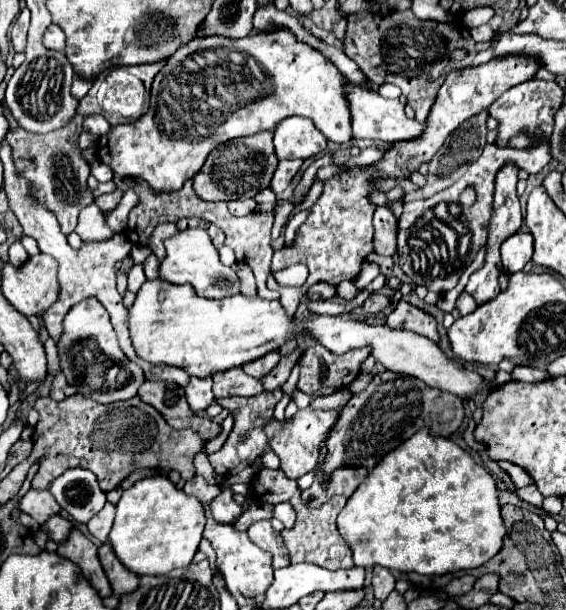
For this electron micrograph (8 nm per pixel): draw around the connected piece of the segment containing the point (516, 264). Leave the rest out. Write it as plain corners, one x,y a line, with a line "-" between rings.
512,234
510,238
506,238
500,246
500,254
502,254
502,266
508,274
520,272
526,262
532,260
532,240
530,234

